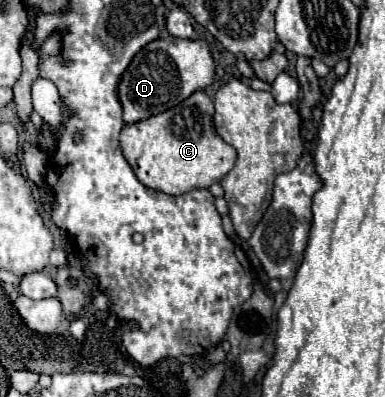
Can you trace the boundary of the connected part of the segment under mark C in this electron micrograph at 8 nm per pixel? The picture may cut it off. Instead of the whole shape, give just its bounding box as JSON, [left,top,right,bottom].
[119,91,237,195]

